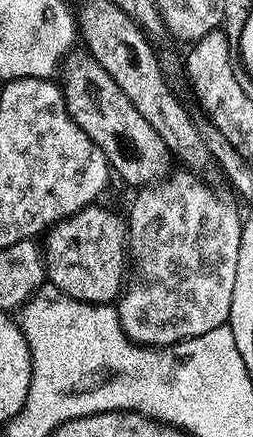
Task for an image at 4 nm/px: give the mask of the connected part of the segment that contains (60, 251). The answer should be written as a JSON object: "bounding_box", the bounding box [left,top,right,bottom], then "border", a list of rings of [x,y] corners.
{"bounding_box":[44,203,128,305],"border":[[[102,203],[85,205],[71,217],[65,217],[51,225],[44,237],[46,275],[49,284],[72,299],[80,299],[93,305],[109,305],[122,296],[128,280],[128,221],[125,216],[117,217]]]}

